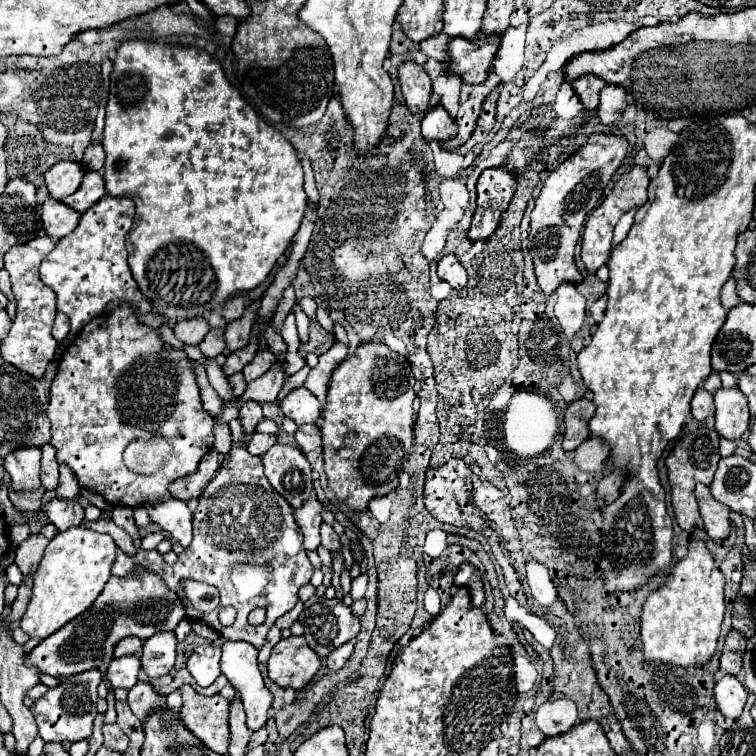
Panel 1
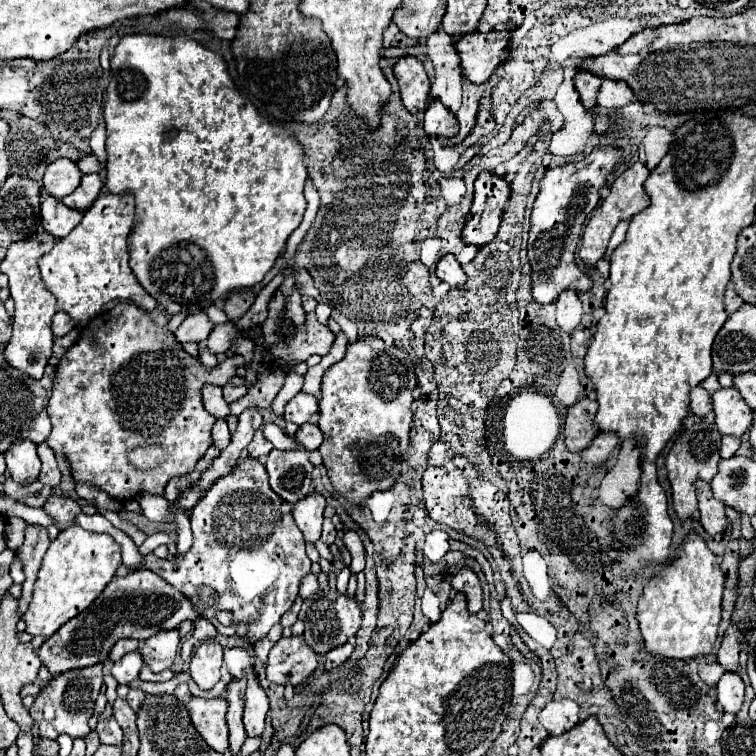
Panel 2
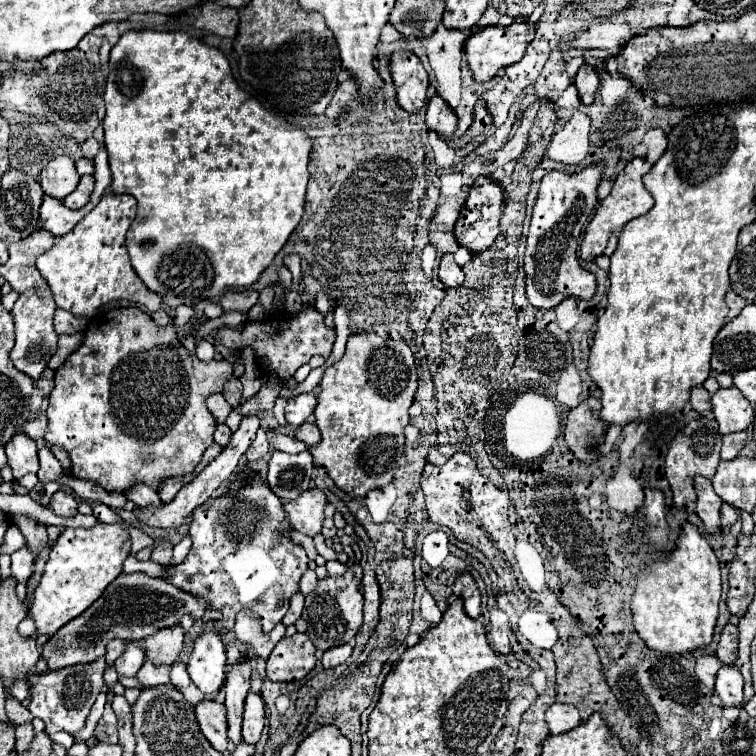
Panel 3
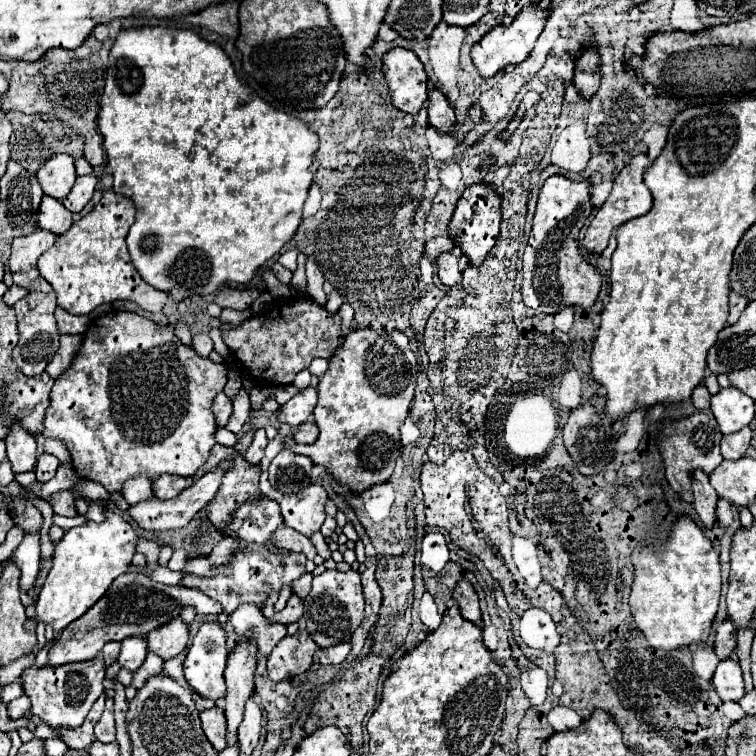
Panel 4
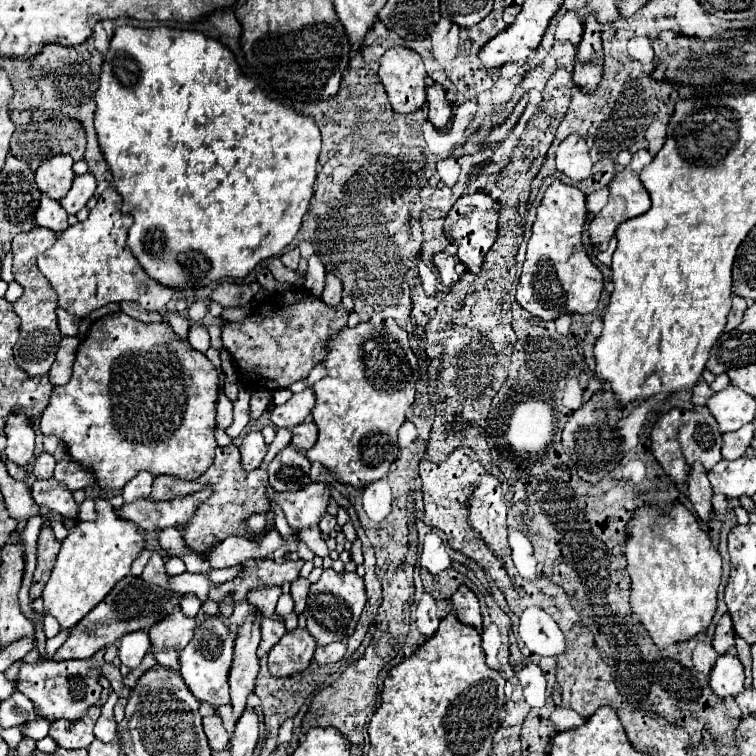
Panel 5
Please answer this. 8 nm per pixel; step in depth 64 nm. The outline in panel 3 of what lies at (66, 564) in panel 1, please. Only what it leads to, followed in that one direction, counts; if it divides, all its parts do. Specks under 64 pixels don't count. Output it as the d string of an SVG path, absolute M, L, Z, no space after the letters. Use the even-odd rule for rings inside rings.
M96 524L92 528L66 528L56 540L56 544L52 546L40 586L36 588L36 594L34 594L32 610L28 614L36 622L36 630L40 634L56 634L66 622L80 616L94 600L98 600L102 592L106 590L106 586L116 576L122 574L122 566L130 554L130 546L132 546L130 534L128 530L122 528L122 524Z

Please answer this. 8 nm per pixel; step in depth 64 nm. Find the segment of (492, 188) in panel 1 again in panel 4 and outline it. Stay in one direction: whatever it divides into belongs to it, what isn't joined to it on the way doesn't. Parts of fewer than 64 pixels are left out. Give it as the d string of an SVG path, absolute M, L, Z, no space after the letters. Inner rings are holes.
M472 184L464 190L462 198L456 204L456 210L448 224L448 236L462 250L462 254L470 260L472 266L480 266L486 254L496 244L500 232L500 196L488 184Z

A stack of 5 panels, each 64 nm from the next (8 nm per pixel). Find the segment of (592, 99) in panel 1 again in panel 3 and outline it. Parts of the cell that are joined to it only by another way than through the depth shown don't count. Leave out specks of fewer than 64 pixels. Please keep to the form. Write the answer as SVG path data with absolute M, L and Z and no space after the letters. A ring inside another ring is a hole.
M584 62L578 70L578 74L574 76L574 86L578 88L580 100L584 104L592 104L592 100L596 96L596 90L598 90L598 84L600 84L600 76L598 76L596 68L590 66L588 62Z

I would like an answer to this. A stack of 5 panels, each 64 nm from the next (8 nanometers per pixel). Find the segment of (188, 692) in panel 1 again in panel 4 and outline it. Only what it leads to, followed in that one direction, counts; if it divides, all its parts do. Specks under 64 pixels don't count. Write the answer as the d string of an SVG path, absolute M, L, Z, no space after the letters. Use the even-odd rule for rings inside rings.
M210 708L200 714L202 728L214 750L224 750L228 746L226 742L226 718L220 708Z

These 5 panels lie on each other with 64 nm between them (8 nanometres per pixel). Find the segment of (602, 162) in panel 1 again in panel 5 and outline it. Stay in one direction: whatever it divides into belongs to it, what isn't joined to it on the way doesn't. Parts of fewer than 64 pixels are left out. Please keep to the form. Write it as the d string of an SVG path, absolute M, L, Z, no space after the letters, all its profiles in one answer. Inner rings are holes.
M560 180L552 182L542 198L542 204L538 206L524 268L516 288L516 302L532 316L556 320L564 314L590 314L596 310L604 282L600 270L590 262L582 244L584 222L584 194L574 186L562 184Z

